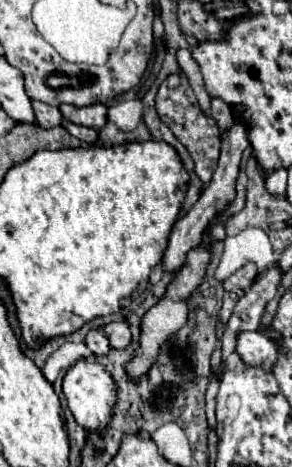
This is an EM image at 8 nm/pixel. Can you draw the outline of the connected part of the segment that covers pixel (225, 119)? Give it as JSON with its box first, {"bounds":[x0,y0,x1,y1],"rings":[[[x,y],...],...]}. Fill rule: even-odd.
{"bounds":[212,98,232,130],"rings":[[[212,98],[212,116],[218,122],[220,130],[228,130],[232,126],[232,110],[222,98]]]}

